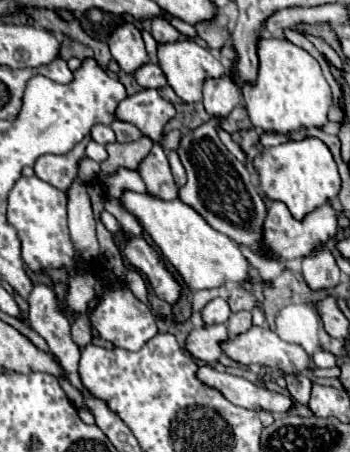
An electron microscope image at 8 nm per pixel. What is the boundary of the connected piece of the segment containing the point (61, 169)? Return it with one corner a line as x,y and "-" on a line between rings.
90,136
78,142
66,156
52,156
52,154
40,156
34,164
34,174
40,180
66,192
72,180
78,176
78,160
84,156
84,148
88,142
90,142

